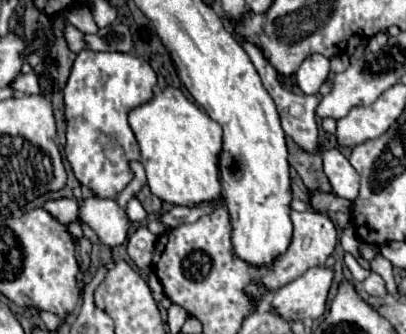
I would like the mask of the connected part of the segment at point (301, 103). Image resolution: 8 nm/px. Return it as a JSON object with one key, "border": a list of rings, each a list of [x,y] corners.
{"border":[[[239,39],[239,41],[241,41],[241,45],[243,45],[243,49],[247,51],[247,55],[251,57],[251,61],[253,61],[257,73],[261,75],[261,79],[263,79],[263,87],[271,93],[271,97],[273,97],[275,103],[277,103],[277,111],[279,111],[279,117],[281,117],[281,125],[283,125],[285,135],[291,135],[293,141],[297,141],[297,145],[301,145],[305,151],[313,153],[313,145],[317,145],[315,109],[317,109],[317,105],[319,105],[319,97],[317,97],[317,95],[295,95],[295,93],[283,89],[283,87],[279,85],[279,81],[277,81],[277,71],[275,71],[275,69],[271,67],[271,63],[263,57],[261,49],[255,47],[253,43],[247,43],[245,39]]]}

